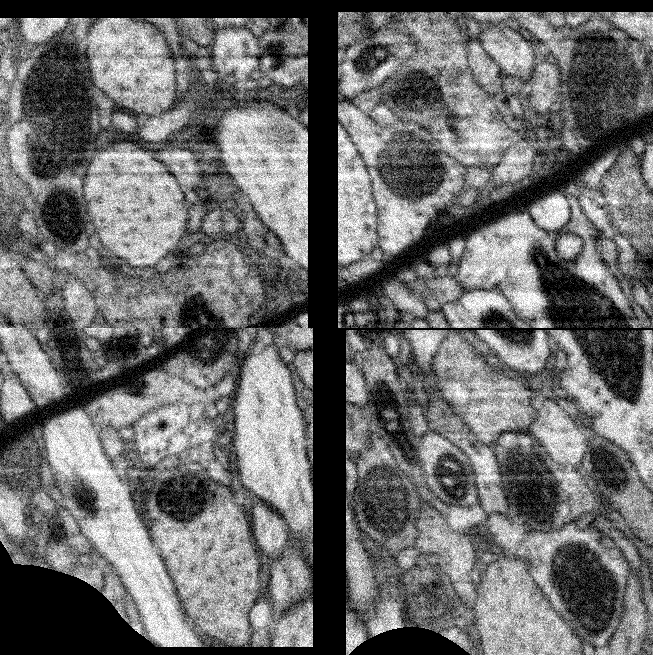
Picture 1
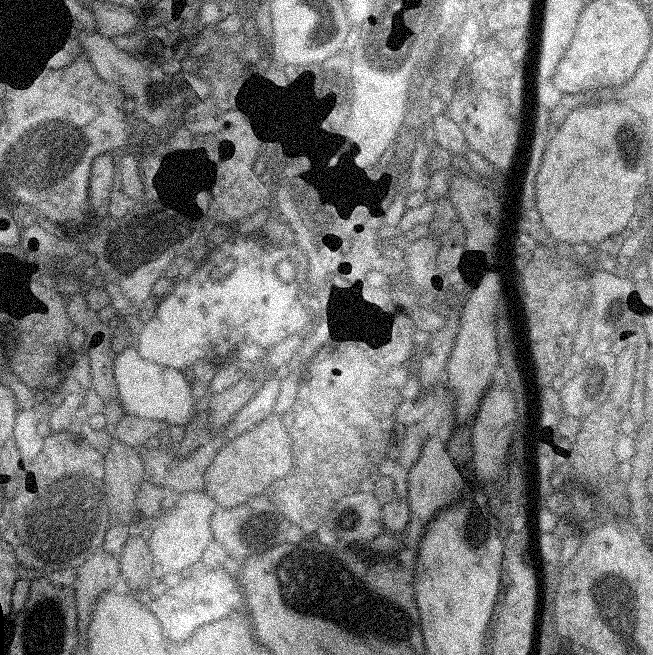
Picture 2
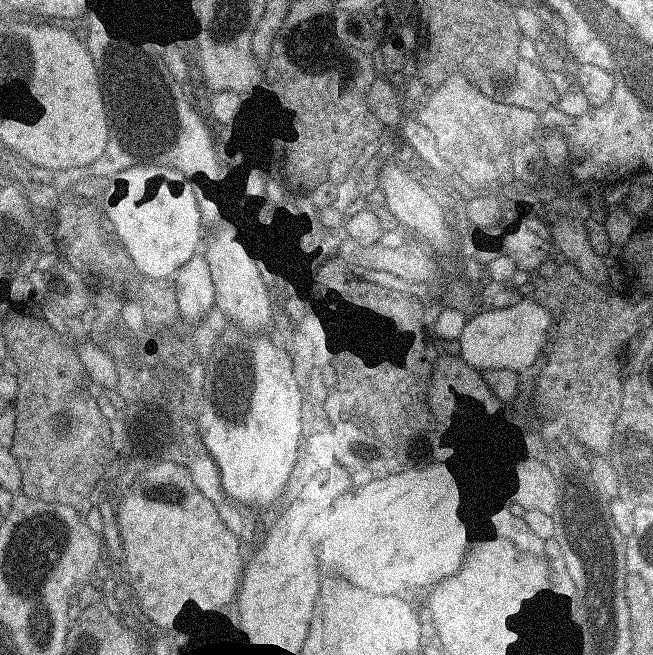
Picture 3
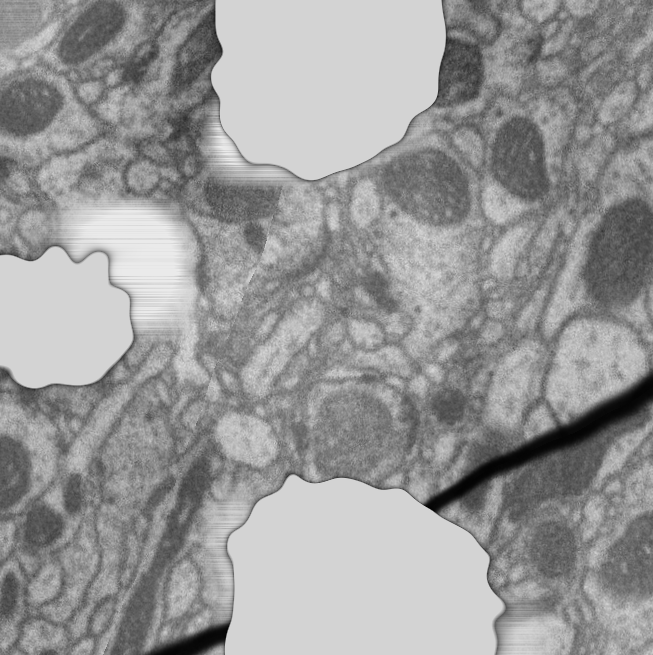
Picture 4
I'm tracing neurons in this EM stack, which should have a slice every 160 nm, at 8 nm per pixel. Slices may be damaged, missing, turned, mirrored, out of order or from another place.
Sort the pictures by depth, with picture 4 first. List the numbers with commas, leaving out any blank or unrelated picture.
4, 3, 2, 1

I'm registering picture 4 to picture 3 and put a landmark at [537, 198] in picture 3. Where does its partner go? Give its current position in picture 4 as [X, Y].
[192, 309]

